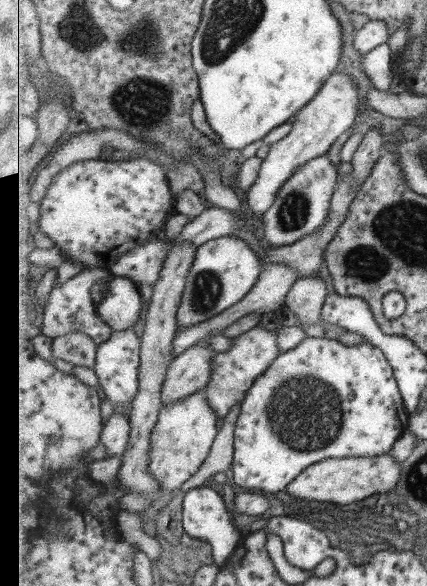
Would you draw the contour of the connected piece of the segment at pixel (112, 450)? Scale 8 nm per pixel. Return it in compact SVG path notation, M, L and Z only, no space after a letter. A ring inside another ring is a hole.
M130 411L114 413L108 419L101 433L101 443L107 449L107 457L121 457L128 445L131 432Z

